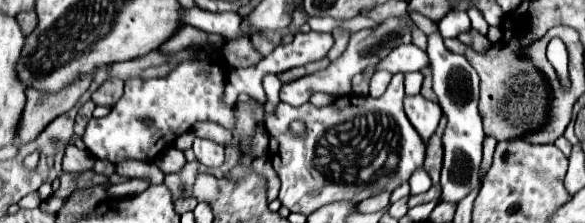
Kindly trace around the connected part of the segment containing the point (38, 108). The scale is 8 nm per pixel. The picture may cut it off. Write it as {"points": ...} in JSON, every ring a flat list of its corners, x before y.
{"points":[[94,73,82,75,76,83,70,87,64,87,58,93,40,93,34,89,26,89,26,107,22,111,22,119,18,123,18,143,30,143,34,141,44,127,54,121,58,115,70,111,70,107,76,105,80,95,88,89]]}

